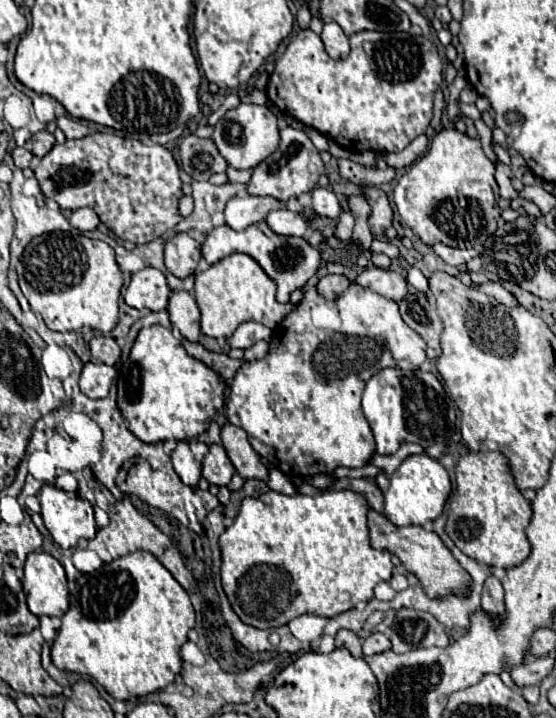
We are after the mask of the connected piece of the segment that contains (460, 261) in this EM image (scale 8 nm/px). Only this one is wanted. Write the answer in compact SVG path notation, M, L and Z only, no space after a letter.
M436 243L434 247L434 253L440 255L448 265L466 265L470 259L472 259L472 251L462 251L462 249L454 249L454 247L446 247L442 243Z

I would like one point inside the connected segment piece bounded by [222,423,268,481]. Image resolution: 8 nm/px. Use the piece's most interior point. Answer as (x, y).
(247, 463)

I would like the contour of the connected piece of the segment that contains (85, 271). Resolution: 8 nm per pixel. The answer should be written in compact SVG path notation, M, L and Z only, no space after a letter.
M62 231L44 233L40 237L34 237L26 245L20 261L22 261L22 267L18 267L20 289L22 289L24 297L28 299L32 311L40 313L44 323L52 331L64 333L64 331L74 331L80 327L92 327L92 329L98 329L104 335L108 335L116 327L118 297L120 297L120 289L124 285L124 279L122 279L122 271L116 263L114 249L108 243L94 241L94 239L88 239L78 233L62 233Z

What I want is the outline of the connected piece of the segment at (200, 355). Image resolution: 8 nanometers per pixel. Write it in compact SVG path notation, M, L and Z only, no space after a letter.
M182 339L182 345L184 345L184 349L188 351L190 357L196 357L196 359L202 361L204 365L212 367L212 369L214 369L226 383L232 381L232 377L236 375L238 367L242 365L242 361L230 359L230 357L224 355L224 353L212 353L212 351L204 349L200 343L188 343L188 341Z

